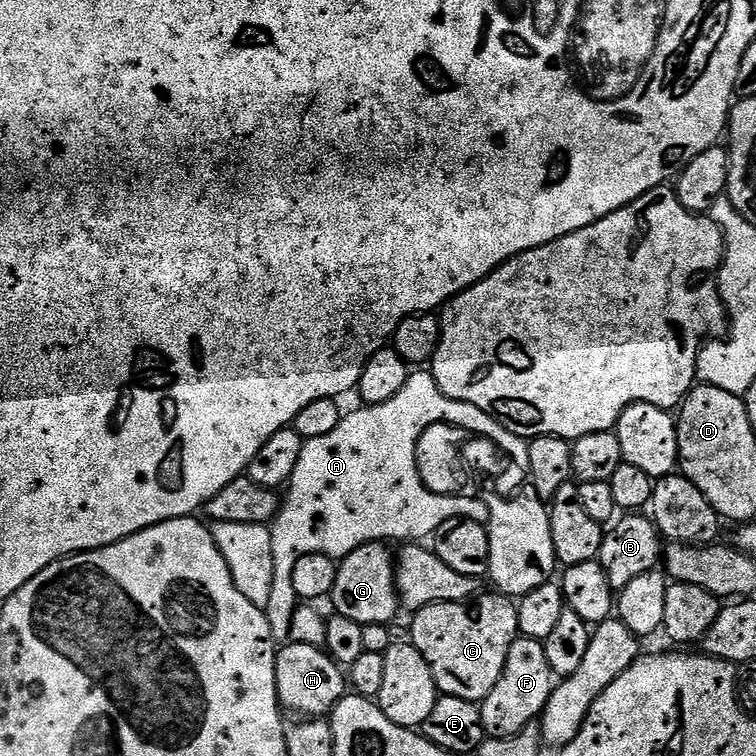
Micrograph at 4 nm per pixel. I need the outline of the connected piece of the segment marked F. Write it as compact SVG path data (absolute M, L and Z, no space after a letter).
M527 638L516 639L510 646L510 654L494 690L490 690L488 697L480 704L480 717L485 733L498 740L519 737L519 732L543 712L553 687L554 677L546 662L543 643Z

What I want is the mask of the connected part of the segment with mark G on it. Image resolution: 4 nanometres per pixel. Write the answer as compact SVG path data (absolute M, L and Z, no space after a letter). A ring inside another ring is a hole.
M384 542L364 544L358 550L354 550L339 561L336 570L336 581L332 587L330 603L333 604L335 615L354 618L359 624L387 624L393 623L398 609L398 593L396 591L396 565L394 563L394 552L391 552L389 545Z

